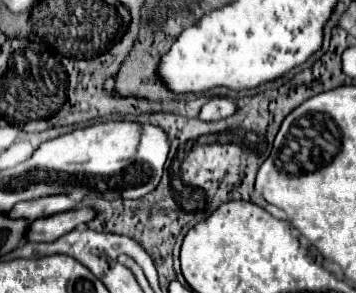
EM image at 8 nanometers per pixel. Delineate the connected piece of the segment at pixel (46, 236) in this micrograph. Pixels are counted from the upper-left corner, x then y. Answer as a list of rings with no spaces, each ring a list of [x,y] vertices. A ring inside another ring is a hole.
[[[81,206],[81,208],[67,210],[67,212],[59,212],[55,216],[33,220],[27,226],[25,240],[29,240],[29,242],[51,242],[51,240],[57,240],[59,236],[71,232],[75,226],[87,224],[89,220],[93,220],[93,216],[95,216],[93,208]]]

